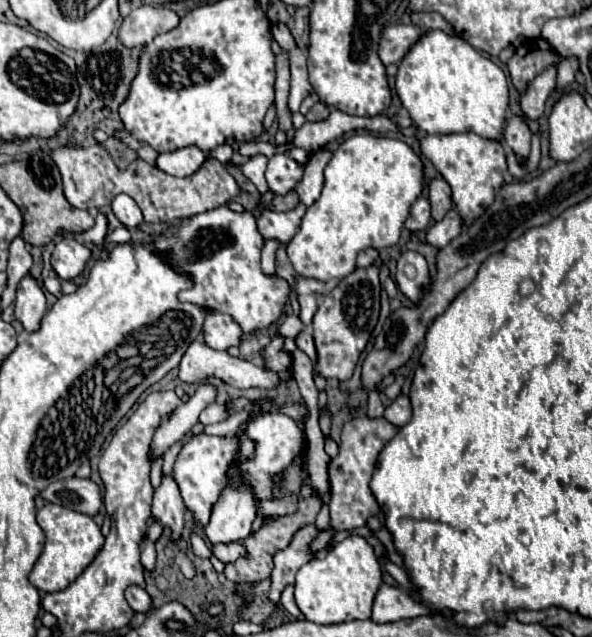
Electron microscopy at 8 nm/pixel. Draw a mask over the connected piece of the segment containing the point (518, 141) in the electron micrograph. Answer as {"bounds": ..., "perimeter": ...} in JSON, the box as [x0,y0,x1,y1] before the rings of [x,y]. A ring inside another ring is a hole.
{"bounds":[504,116,530,168],"perimeter":[[[512,116],[508,126],[506,126],[506,132],[504,132],[504,144],[508,148],[512,148],[514,156],[516,156],[516,162],[524,168],[526,162],[528,162],[528,154],[530,154],[530,130],[528,130],[528,124],[524,122],[522,116]]]}

